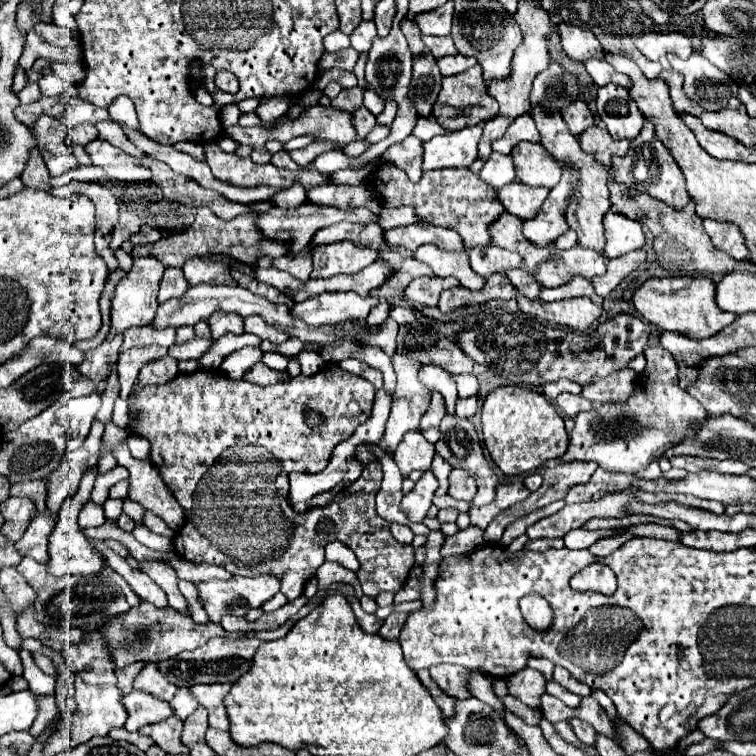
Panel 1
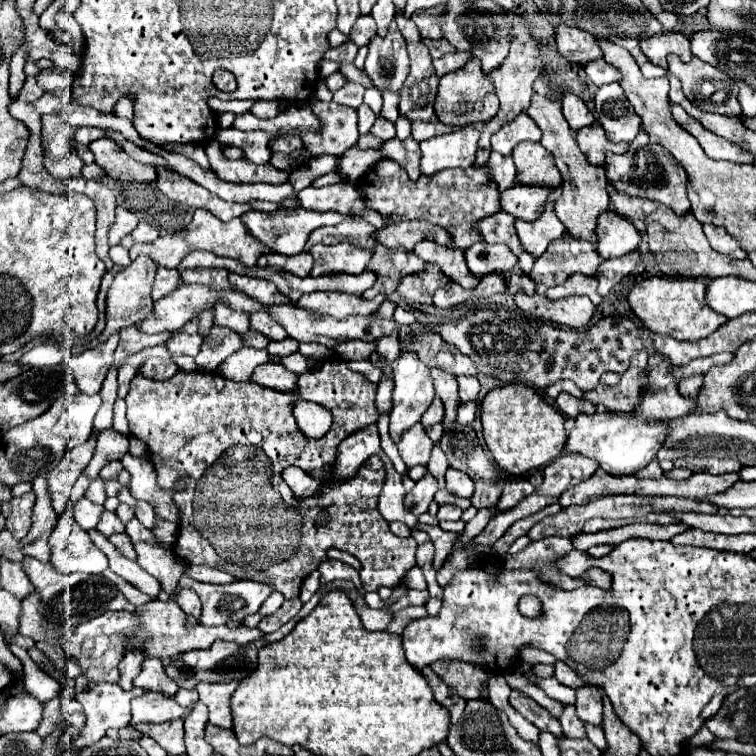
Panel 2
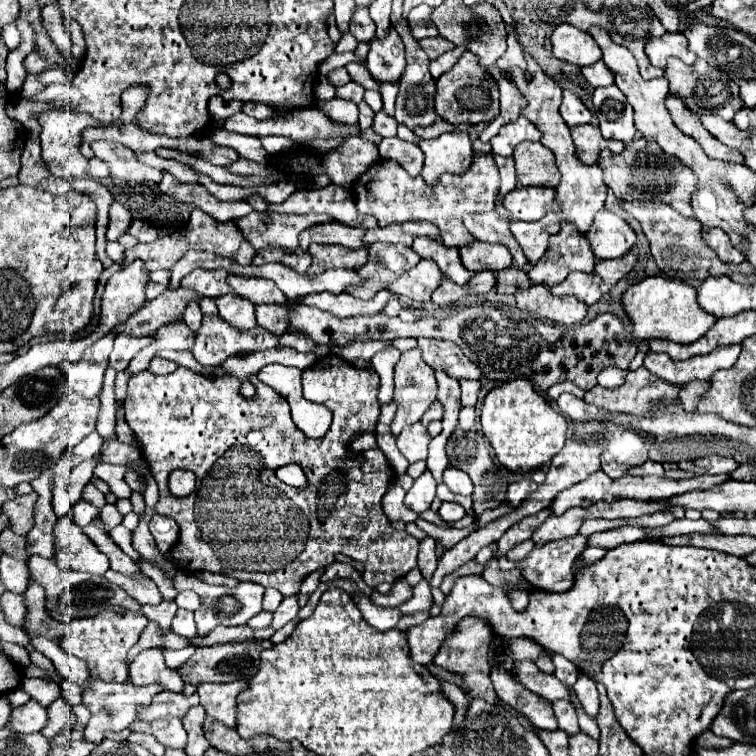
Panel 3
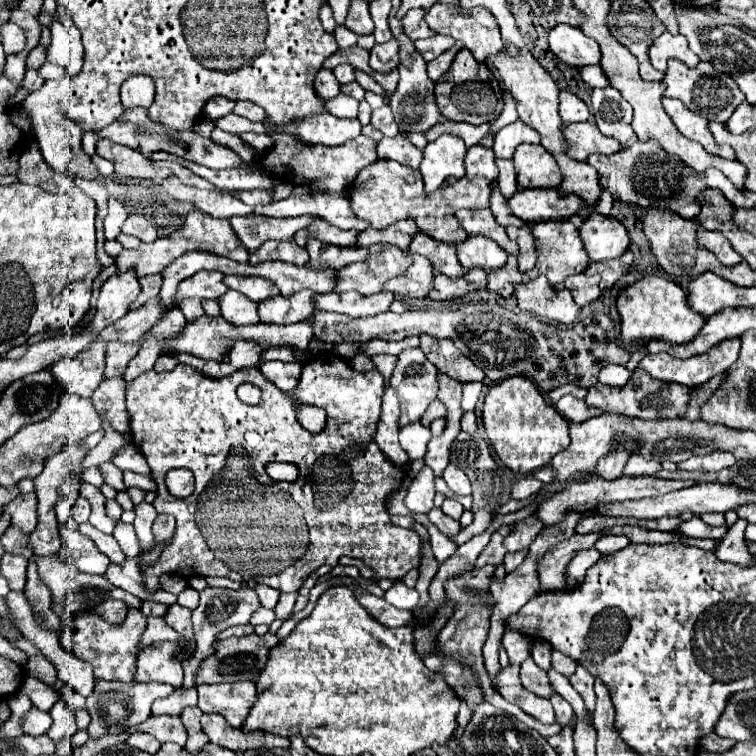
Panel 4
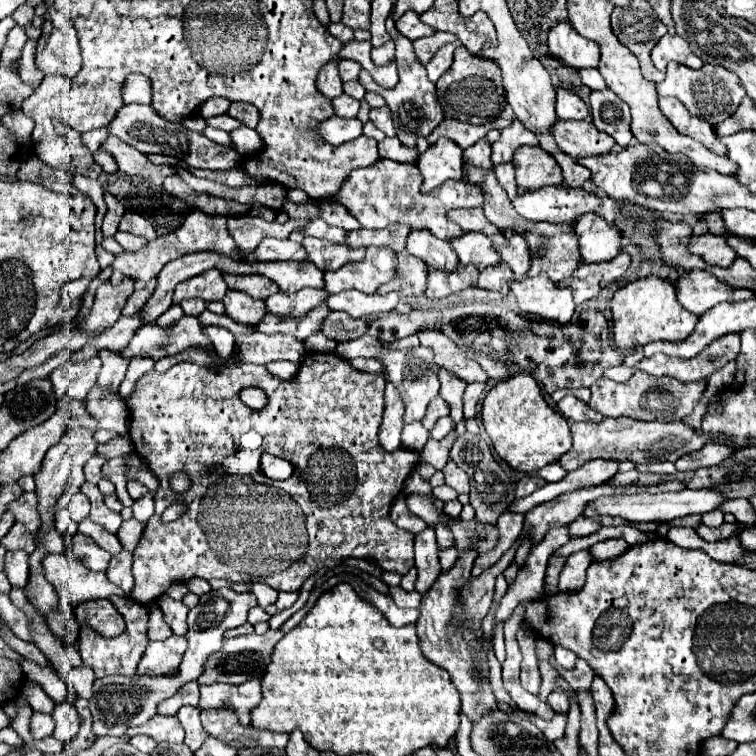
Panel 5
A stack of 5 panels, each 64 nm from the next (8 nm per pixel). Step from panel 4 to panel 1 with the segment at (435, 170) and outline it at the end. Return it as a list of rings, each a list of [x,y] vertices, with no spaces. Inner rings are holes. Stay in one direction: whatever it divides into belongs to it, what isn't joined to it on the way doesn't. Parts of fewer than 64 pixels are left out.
[[[482,124],[446,132],[444,136],[434,136],[424,142],[424,164],[422,170],[436,168],[462,168],[470,166],[478,158],[478,140],[482,136]]]

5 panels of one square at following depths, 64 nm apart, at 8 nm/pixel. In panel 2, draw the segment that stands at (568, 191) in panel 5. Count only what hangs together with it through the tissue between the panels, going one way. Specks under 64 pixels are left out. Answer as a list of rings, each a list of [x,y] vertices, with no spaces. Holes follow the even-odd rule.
[[[518,184],[500,194],[500,204],[504,212],[512,214],[518,220],[536,220],[544,212],[550,192],[550,188]]]

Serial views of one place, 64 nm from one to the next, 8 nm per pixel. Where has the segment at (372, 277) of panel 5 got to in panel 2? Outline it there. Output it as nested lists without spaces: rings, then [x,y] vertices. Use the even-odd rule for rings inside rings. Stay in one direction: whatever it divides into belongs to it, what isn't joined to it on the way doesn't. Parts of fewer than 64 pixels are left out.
[[[376,244],[374,254],[372,254],[366,270],[374,272],[378,280],[374,282],[372,288],[362,292],[362,298],[370,300],[380,292],[390,294],[396,288],[400,278],[404,278],[406,274],[412,274],[414,270],[418,270],[422,266],[424,266],[424,262],[414,252],[410,252],[410,250],[402,248],[402,246],[390,250],[390,248],[382,246],[382,244]]]

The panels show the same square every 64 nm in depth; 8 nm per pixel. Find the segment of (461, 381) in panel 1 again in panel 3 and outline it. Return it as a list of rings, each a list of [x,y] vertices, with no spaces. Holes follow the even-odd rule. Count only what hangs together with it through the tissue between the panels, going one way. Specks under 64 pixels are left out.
[[[460,380],[460,386],[462,386],[462,406],[476,406],[480,380]]]

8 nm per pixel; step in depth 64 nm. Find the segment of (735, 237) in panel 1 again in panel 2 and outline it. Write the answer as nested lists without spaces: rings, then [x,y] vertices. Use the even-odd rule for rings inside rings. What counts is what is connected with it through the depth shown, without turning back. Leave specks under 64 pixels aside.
[[[706,224],[706,226],[704,226],[704,234],[706,234],[710,246],[712,246],[716,252],[726,254],[726,256],[732,256],[732,258],[736,258],[736,260],[744,260],[744,258],[746,258],[746,252],[742,252],[742,248],[738,246],[738,242],[736,242],[724,228]]]

